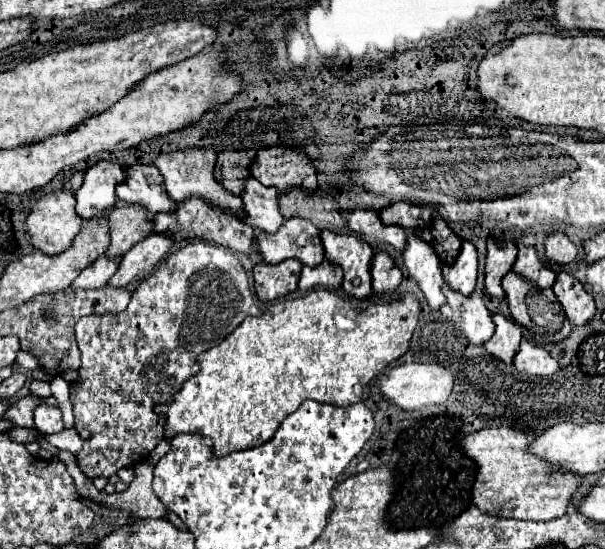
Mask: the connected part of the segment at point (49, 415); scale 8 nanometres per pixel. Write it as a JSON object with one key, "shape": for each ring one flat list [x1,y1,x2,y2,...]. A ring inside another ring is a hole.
{"shape":[[37,404,33,410,33,420,35,420,35,428,41,434,57,434,63,430,63,420,61,420,61,410,57,406,51,404]]}

